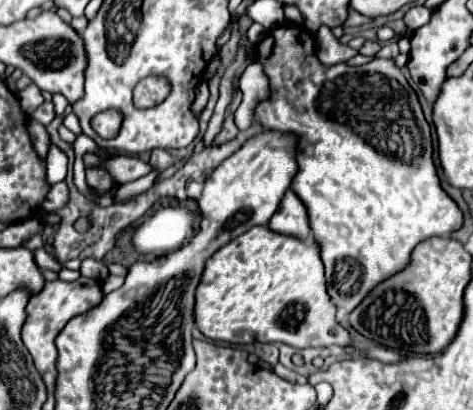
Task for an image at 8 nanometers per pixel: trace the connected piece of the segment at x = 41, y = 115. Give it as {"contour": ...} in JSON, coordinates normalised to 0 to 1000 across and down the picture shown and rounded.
{"contour":[[[95,246],[70,273],[68,288],[78,293],[78,298],[87,298],[91,307],[99,307],[99,302],[104,302],[104,298],[116,288],[112,251]]]}

